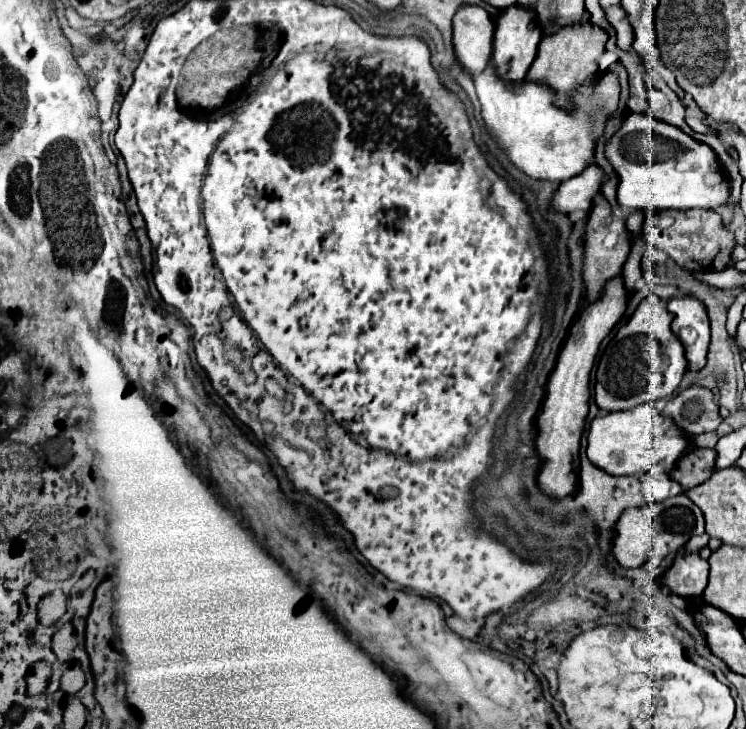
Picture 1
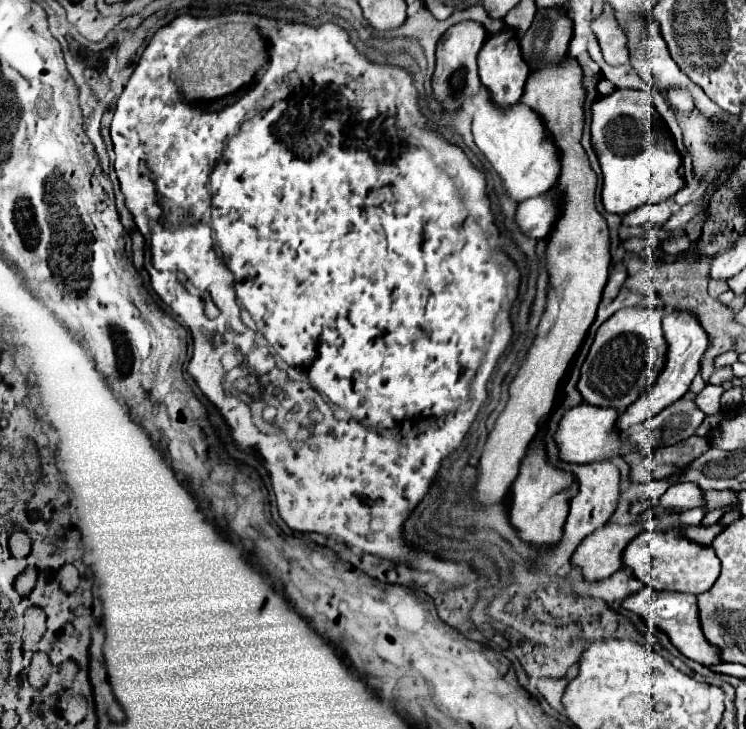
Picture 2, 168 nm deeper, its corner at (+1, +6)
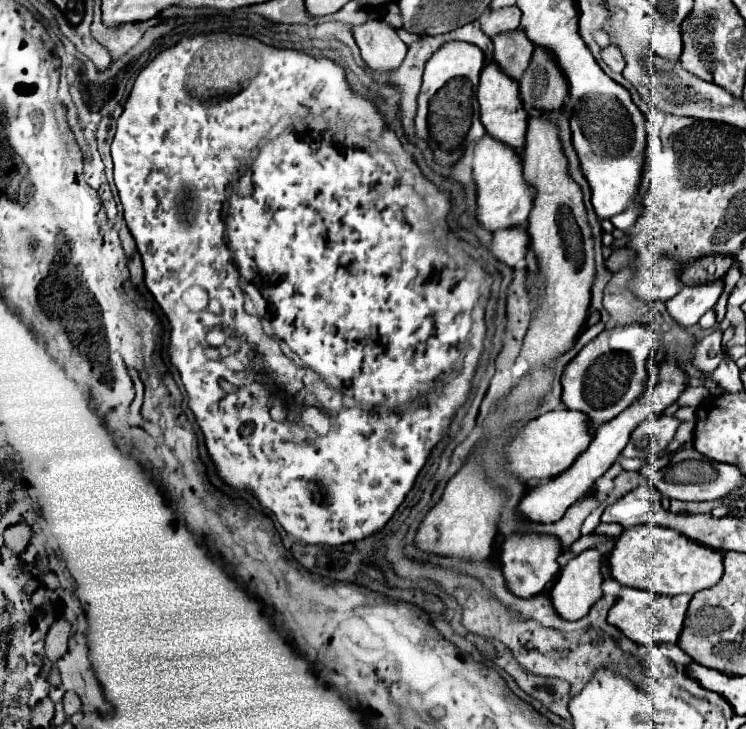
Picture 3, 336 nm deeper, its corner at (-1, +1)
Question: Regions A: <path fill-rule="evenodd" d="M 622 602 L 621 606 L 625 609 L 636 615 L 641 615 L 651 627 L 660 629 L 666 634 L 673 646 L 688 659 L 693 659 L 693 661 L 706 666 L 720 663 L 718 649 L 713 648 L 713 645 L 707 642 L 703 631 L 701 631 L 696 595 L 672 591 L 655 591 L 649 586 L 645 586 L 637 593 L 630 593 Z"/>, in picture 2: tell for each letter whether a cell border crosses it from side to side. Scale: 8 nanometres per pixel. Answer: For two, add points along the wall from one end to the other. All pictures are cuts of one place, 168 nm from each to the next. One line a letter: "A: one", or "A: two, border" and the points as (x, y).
A: one

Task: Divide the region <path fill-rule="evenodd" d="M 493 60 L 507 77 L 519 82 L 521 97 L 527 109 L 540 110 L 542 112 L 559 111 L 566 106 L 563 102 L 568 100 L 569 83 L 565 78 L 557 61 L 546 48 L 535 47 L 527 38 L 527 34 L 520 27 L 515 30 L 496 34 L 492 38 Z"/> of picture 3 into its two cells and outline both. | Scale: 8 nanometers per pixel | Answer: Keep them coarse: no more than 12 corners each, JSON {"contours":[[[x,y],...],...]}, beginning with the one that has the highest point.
{"contours":[[[526,32],[492,38],[493,60],[520,80],[535,50]],[[535,47],[518,82],[527,109],[566,106],[569,83],[553,54]]]}

